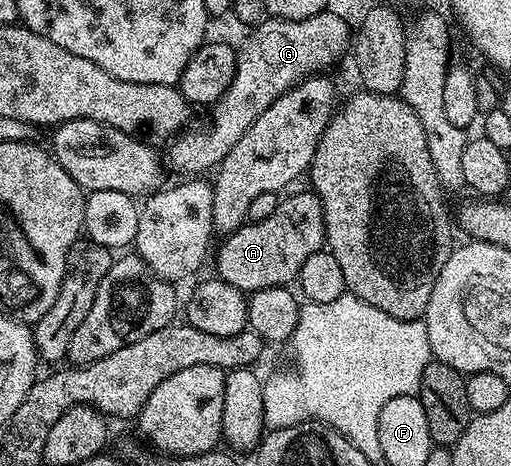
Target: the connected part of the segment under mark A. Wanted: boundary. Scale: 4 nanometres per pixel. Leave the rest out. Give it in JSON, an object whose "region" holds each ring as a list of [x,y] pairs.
{"region":[[[304,188],[300,194],[288,193],[276,206],[276,210],[259,221],[248,221],[238,226],[232,234],[222,239],[219,251],[214,251],[214,273],[225,284],[233,284],[233,288],[244,292],[269,288],[270,286],[287,286],[294,283],[301,272],[301,264],[313,256],[313,252],[324,249],[325,231],[323,228],[323,205],[318,194]]]}

